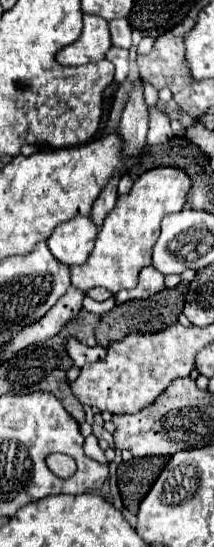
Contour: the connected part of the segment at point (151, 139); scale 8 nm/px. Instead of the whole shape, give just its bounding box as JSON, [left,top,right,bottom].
[145,83,173,145]

